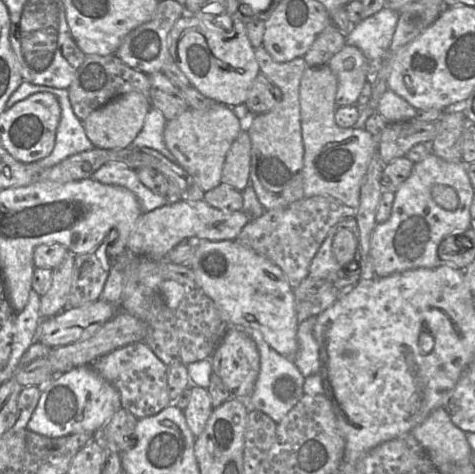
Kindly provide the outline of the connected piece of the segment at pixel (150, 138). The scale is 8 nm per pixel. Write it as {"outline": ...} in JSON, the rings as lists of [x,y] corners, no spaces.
{"outline":[[[151,107],[145,118],[140,133],[127,148],[148,147],[159,152],[169,161],[175,163],[176,160],[168,150],[164,141],[163,134],[166,122],[167,120],[165,119],[161,111],[159,111],[155,107]]]}

